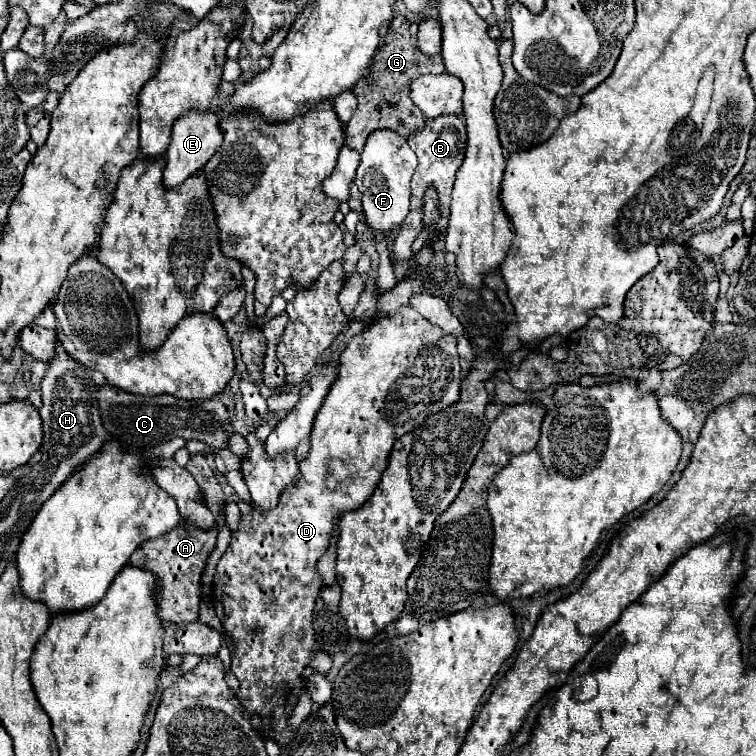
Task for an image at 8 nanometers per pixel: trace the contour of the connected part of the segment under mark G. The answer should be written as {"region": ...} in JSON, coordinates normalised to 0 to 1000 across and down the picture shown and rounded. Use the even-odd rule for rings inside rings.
{"region":[[[532,49],[532,52],[513,52],[495,73],[495,83],[492,91],[487,94],[487,99],[481,99],[481,104],[476,104],[468,115],[468,126],[474,131],[474,142],[466,152],[466,157],[458,165],[458,189],[463,197],[468,200],[479,200],[484,181],[497,173],[497,171],[521,171],[526,173],[532,181],[542,181],[548,173],[553,173],[556,168],[561,168],[563,155],[558,152],[558,147],[542,134],[542,110],[545,104],[563,99],[563,97],[587,97],[587,83],[582,73],[574,75],[563,75],[561,70],[556,70],[556,65],[550,62],[548,52]]]}

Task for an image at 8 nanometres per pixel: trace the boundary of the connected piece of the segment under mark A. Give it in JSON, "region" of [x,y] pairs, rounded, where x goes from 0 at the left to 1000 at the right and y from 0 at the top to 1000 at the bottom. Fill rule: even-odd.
{"region":[[[249,689],[238,692],[228,702],[190,716],[172,737],[169,747],[185,750],[193,755],[201,755],[209,761],[212,776],[206,782],[206,798],[209,798],[209,813],[214,821],[225,824],[243,824],[243,821],[259,821],[262,819],[262,798],[265,798],[265,761],[270,755],[272,739],[280,731],[286,721],[288,708],[288,692],[280,694],[283,700],[265,700]]]}

